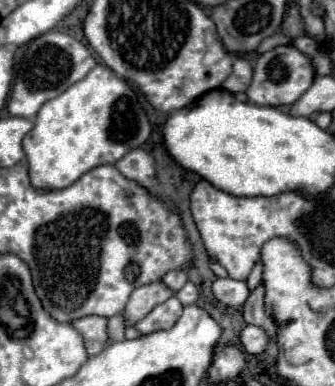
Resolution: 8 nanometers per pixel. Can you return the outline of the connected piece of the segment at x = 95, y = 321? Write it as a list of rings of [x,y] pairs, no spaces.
[[[87,315],[77,321],[73,321],[73,327],[83,335],[85,339],[85,349],[89,355],[101,353],[105,343],[109,341],[107,337],[107,319],[99,315]]]

